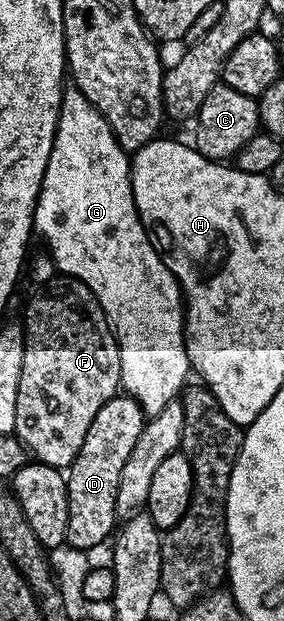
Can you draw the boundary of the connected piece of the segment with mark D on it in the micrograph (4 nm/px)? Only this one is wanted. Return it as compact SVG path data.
M117 395L102 403L98 415L94 415L94 423L90 423L90 431L86 431L86 439L82 443L82 451L74 459L74 463L66 470L68 482L68 526L66 527L67 544L76 549L93 551L104 540L113 536L118 525L116 500L118 499L118 478L122 475L122 467L134 443L138 443L138 435L142 435L146 420L142 407L133 397Z

